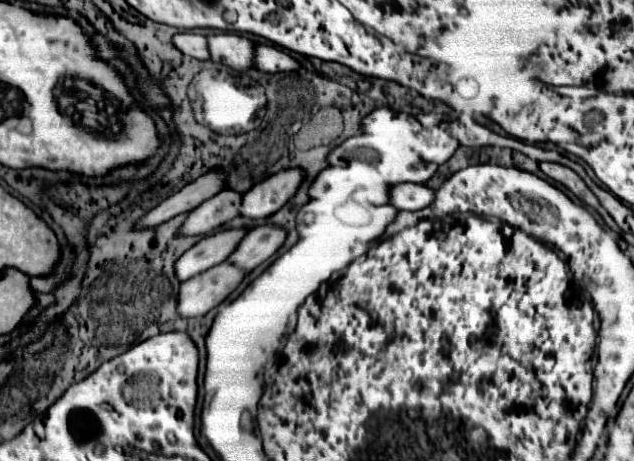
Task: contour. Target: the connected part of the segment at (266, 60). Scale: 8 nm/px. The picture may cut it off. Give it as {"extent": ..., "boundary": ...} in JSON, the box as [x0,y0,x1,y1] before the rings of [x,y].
{"extent":[256,45,302,73],"boundary":[[[258,45],[256,47],[256,69],[266,73],[280,73],[280,71],[298,71],[302,69],[302,63],[298,63],[288,53],[270,47],[270,45]]]}

